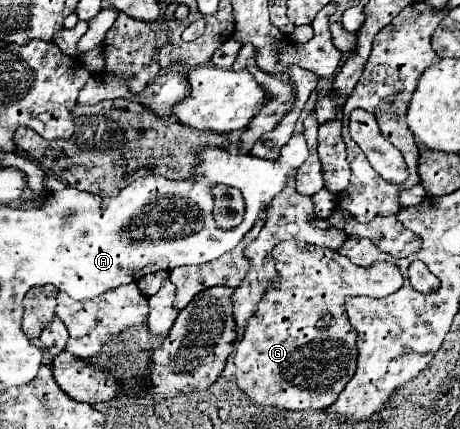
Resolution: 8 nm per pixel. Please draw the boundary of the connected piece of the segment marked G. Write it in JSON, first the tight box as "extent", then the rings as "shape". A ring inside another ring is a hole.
{"extent":[233,242,403,412],"shape":[[[281,242],[273,250],[273,260],[277,268],[275,286],[271,286],[263,294],[233,354],[233,362],[237,368],[235,372],[237,386],[245,388],[243,392],[249,396],[249,400],[261,406],[277,406],[277,408],[307,410],[307,412],[329,408],[339,398],[347,382],[353,378],[357,362],[357,342],[355,342],[357,336],[353,326],[349,324],[345,312],[345,300],[353,296],[375,296],[375,298],[389,296],[403,286],[403,276],[393,262],[375,262],[373,266],[363,268],[355,266],[349,258],[341,256],[339,252],[305,242]],[[311,350],[325,352],[325,360],[311,362]]]}

